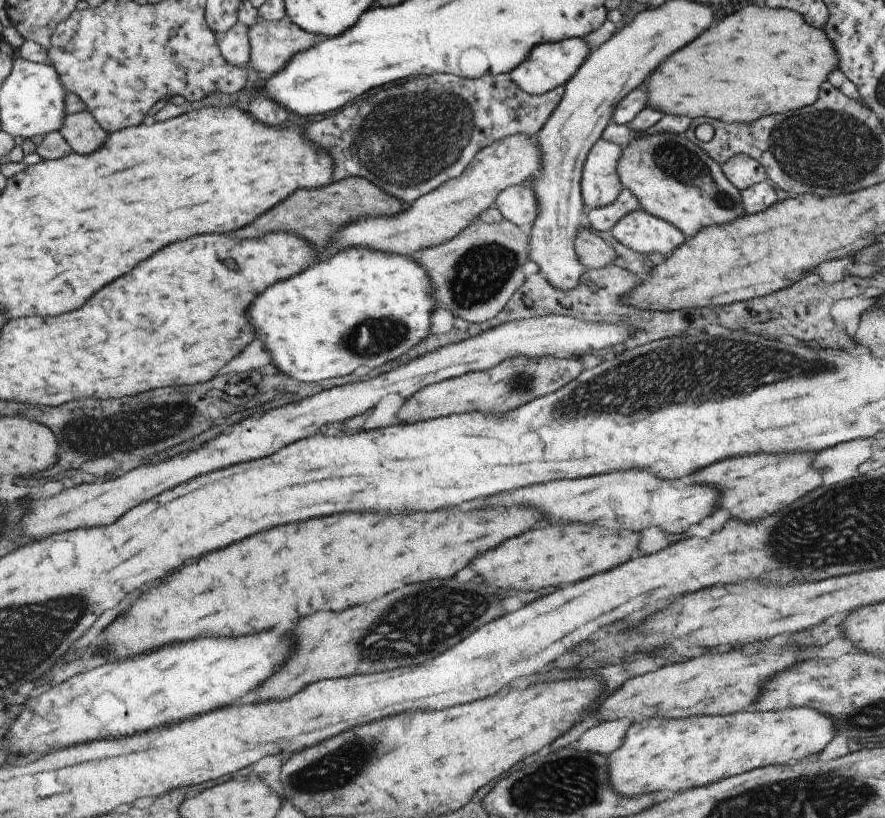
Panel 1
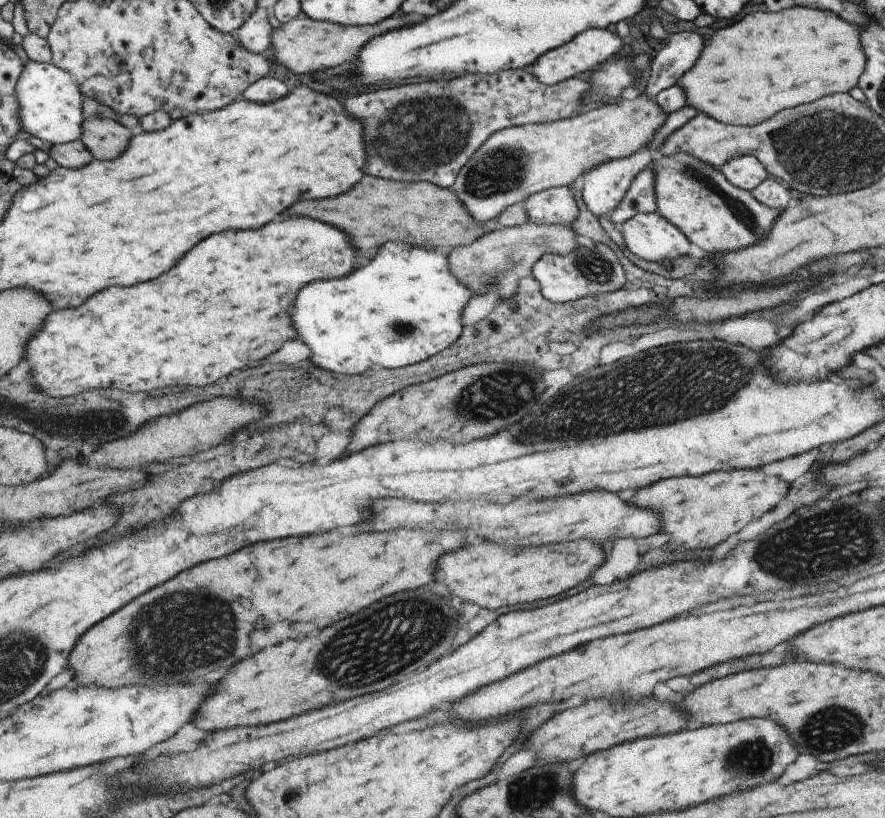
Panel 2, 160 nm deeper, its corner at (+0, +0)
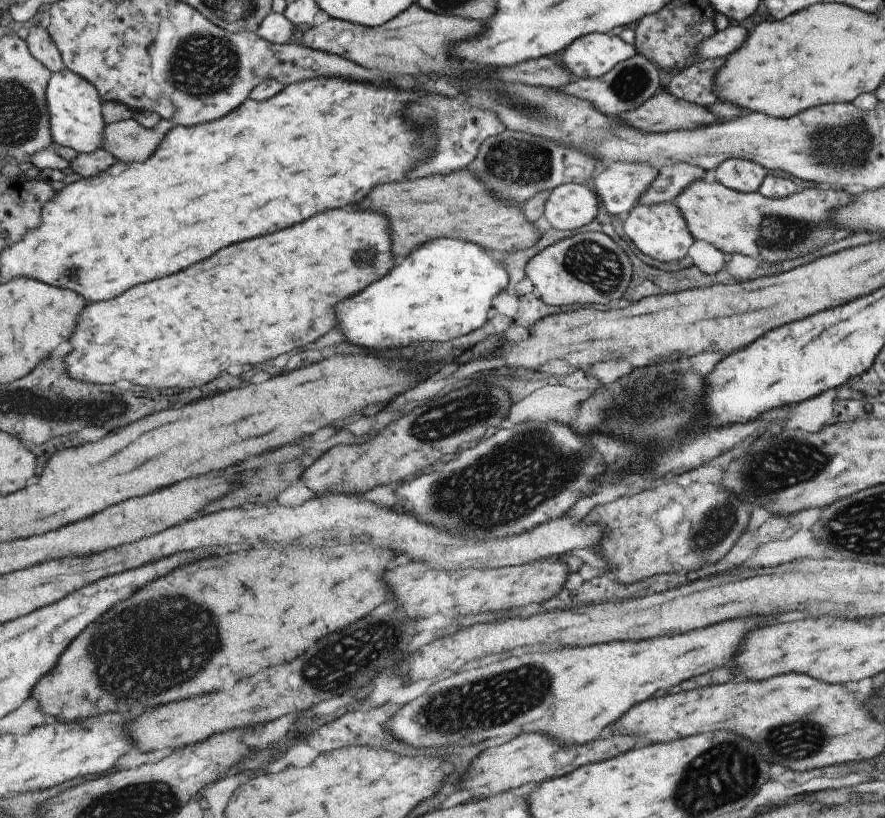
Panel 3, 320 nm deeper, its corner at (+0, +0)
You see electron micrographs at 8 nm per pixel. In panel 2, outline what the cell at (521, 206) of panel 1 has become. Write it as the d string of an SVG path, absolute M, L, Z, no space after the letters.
M553 187L532 194L521 206L536 225L572 225L579 214L577 194L571 187Z

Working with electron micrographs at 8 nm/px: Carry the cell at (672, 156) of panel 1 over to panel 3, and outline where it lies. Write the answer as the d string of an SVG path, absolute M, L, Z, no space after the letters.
M700 179L685 187L674 198L673 202L676 209L679 209L681 216L683 216L694 241L703 240L703 242L712 244L721 252L729 254L738 252L744 257L753 256L753 258L759 258L763 262L781 262L781 260L805 256L809 252L815 252L815 250L831 244L837 238L845 238L845 236L851 234L851 230L847 230L847 228L841 228L841 230L833 228L831 215L839 207L847 205L852 200L852 196L857 196L857 194L849 194L849 192L843 192L843 190L831 190L831 188L825 188L825 186L816 184L785 198L766 199L757 191L754 193L740 193L725 188L721 183L714 181L707 184L703 179Z

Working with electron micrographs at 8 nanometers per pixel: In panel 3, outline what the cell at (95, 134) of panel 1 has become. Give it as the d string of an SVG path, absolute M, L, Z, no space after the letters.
M132 118L118 123L111 123L106 126L104 148L115 154L115 158L121 160L121 162L143 162L143 160L149 158L149 154L153 154L153 150L163 140L164 134L174 127L175 123L164 118L161 118L154 127L149 128L142 127L141 124L137 124Z

